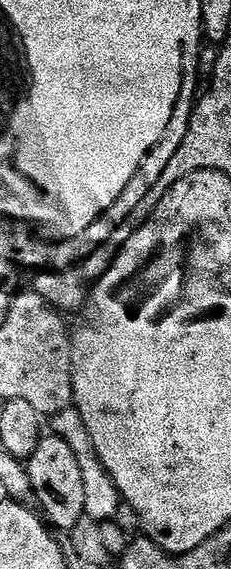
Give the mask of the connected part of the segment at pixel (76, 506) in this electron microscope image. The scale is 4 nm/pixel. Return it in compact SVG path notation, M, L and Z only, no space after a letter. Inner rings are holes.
M55 435L43 436L28 460L28 468L32 491L34 492L33 500L38 501L39 506L37 505L37 508L40 510L41 516L55 530L76 528L78 520L83 520L86 513L84 480L72 447L68 445L64 438Z

